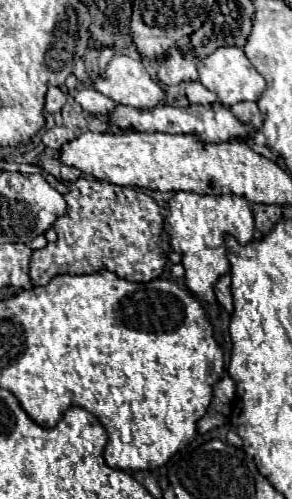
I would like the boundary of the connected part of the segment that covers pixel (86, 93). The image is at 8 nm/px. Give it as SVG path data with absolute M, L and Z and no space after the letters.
M85 87L75 91L75 101L89 113L93 115L105 115L105 111L111 111L117 103L113 103L109 97L105 97L103 93L95 91L93 87Z

